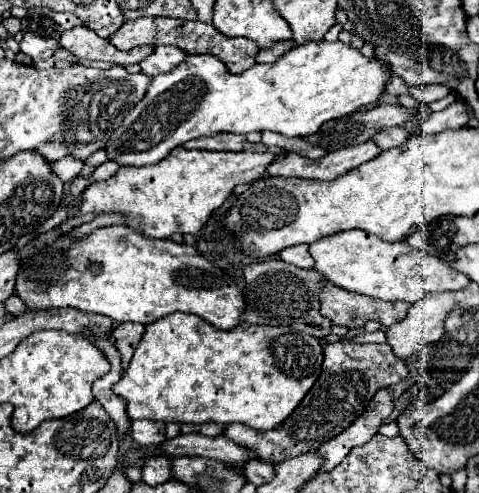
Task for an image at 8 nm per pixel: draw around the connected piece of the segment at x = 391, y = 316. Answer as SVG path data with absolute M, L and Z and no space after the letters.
M323 282L321 286L321 316L327 316L333 324L345 326L349 330L363 328L369 320L377 320L383 326L391 326L403 316L411 306L407 302L383 302L377 298L367 298Z

